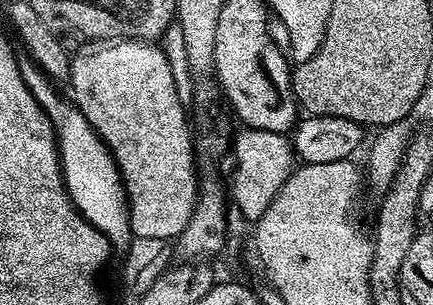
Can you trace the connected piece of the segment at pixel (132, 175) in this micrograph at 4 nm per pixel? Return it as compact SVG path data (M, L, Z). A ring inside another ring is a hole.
M118 40L103 46L106 46L103 50L94 50L71 61L68 87L74 93L75 104L82 109L81 117L105 142L107 151L113 154L114 163L122 173L130 208L131 235L135 238L177 239L192 216L200 185L199 175L194 175L196 151L191 123L190 126L186 123L187 107L182 106L180 96L176 96L176 80L172 80L172 68L161 45Z

